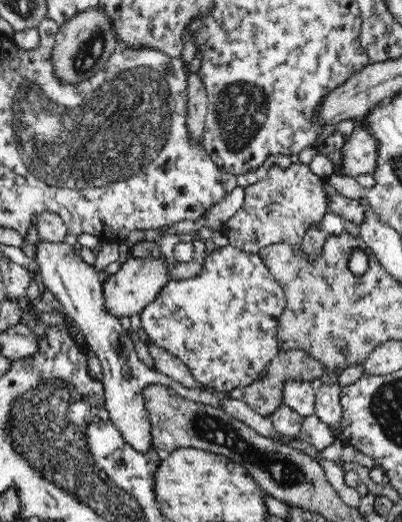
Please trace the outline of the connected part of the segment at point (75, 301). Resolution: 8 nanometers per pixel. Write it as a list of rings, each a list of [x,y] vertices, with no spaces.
[[[37,242],[36,261],[40,266],[41,280],[47,292],[52,292],[74,326],[83,334],[87,346],[99,358],[102,366],[101,383],[104,388],[104,405],[110,419],[115,423],[123,441],[135,452],[153,452],[154,439],[151,421],[148,417],[143,390],[148,384],[159,383],[173,388],[177,395],[190,401],[219,407],[218,396],[201,388],[187,388],[177,380],[147,366],[138,356],[129,333],[123,329],[121,321],[109,314],[103,307],[102,282],[94,264],[84,262],[76,255],[74,246],[67,243]]]

